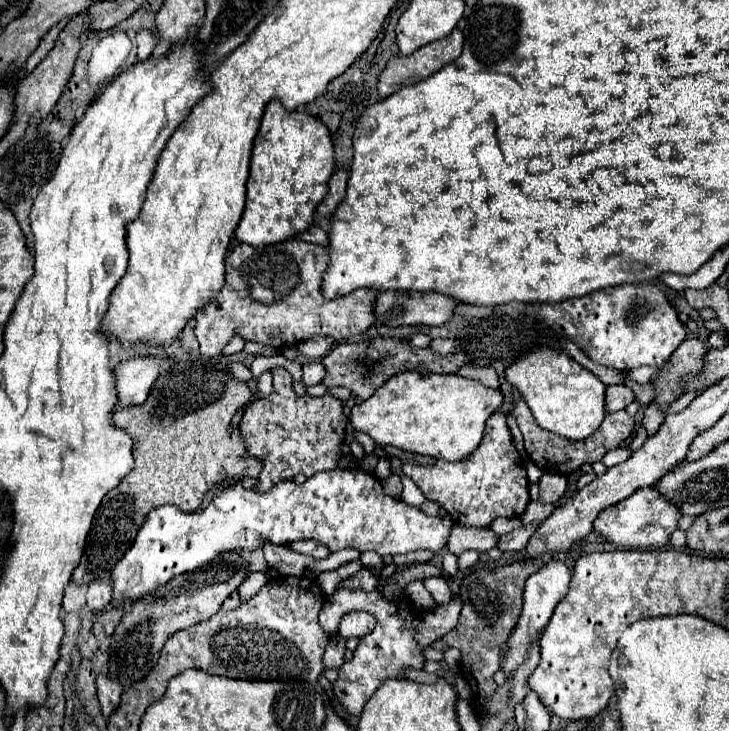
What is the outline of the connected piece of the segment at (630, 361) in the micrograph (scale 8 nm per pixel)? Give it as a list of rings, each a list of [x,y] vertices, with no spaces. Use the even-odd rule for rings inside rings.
[[[652,282],[620,284],[558,304],[532,304],[526,306],[526,312],[534,320],[542,316],[542,322],[548,328],[568,336],[594,362],[620,372],[638,366],[662,368],[686,338],[686,330],[678,320],[676,310]]]

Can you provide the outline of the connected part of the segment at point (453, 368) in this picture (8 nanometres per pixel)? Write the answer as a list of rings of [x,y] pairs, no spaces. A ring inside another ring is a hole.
[[[378,336],[370,342],[338,344],[334,350],[330,350],[322,358],[322,364],[326,368],[326,376],[321,382],[322,385],[328,389],[345,387],[353,395],[364,401],[374,393],[376,388],[380,388],[388,378],[392,378],[400,370],[414,370],[416,366],[426,366],[428,372],[458,372],[458,368],[470,364],[470,358],[464,352],[454,352],[454,354],[448,354],[448,356],[440,356],[438,352],[434,352],[430,348],[410,346],[408,340],[402,340],[402,338],[380,338]],[[336,364],[346,364],[348,368],[336,366]]]

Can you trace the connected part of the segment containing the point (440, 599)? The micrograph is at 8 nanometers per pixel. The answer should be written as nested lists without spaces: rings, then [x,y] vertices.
[[[432,576],[432,578],[424,578],[424,586],[428,588],[428,592],[434,596],[434,600],[438,604],[446,604],[452,600],[452,592],[446,584],[446,580],[442,576]]]

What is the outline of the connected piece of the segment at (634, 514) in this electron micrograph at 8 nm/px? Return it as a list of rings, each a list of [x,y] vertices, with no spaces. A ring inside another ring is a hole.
[[[644,488],[644,490],[636,490],[636,494],[628,496],[624,502],[604,510],[596,522],[594,522],[594,530],[608,542],[616,544],[616,546],[624,546],[624,548],[636,548],[636,550],[646,550],[646,548],[658,548],[658,546],[666,546],[668,544],[668,536],[676,530],[676,524],[680,520],[680,514],[674,506],[670,506],[672,502],[666,502],[664,498],[660,498],[660,494],[656,494],[656,490],[652,488]]]

